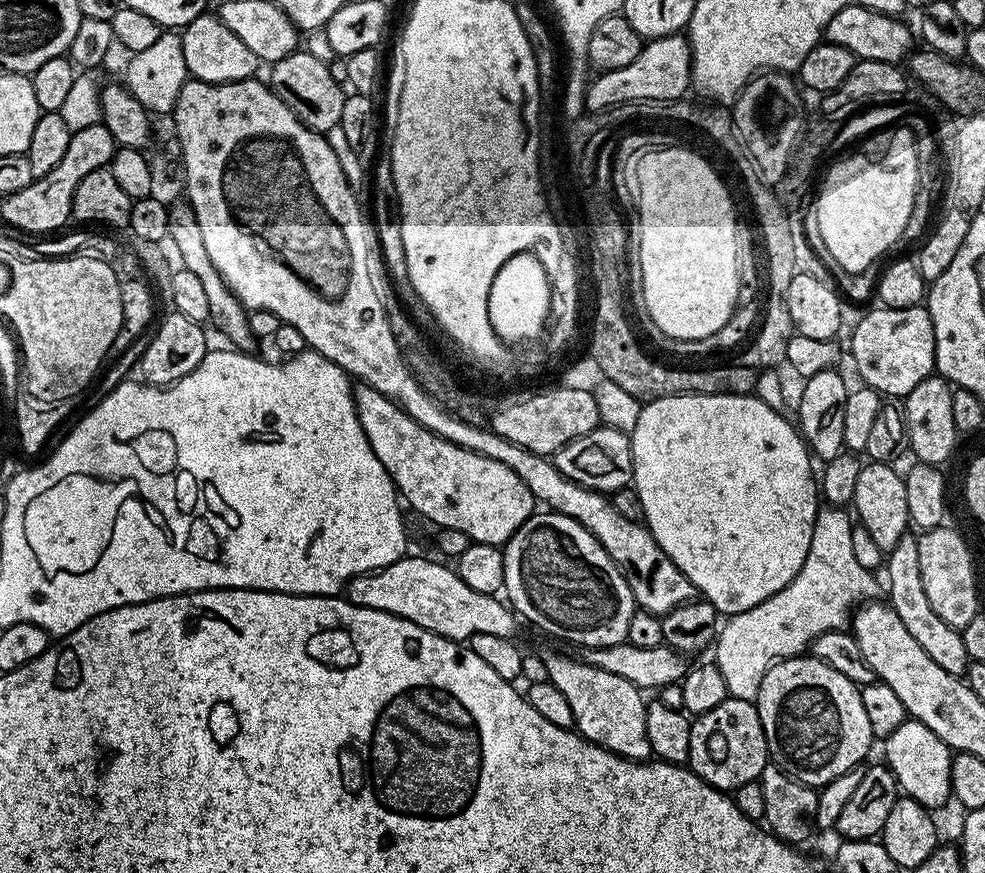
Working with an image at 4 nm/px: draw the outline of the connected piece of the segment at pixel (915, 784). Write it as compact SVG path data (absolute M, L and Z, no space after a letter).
M906 719L894 734L883 737L883 763L894 774L899 791L918 802L923 808L937 810L947 801L951 801L951 764L954 753L951 748L922 722Z

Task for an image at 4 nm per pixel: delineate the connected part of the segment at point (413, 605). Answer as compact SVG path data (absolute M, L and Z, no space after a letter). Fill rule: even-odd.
M406 554L398 562L377 572L355 576L346 585L347 600L363 608L394 614L457 642L467 642L474 634L498 634L509 638L517 635L517 613L503 599L470 590L460 575L449 565L447 568L439 564L444 563L439 559L423 560L412 555Z

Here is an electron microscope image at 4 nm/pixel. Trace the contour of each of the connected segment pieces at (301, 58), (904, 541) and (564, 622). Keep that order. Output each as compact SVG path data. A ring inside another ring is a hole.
M297 50L291 52L286 58L275 61L271 65L272 80L270 87L280 101L290 110L300 121L315 132L326 134L331 128L340 126L342 118L342 106L346 95L346 88L336 81L336 76L315 56L312 52Z
M905 534L898 538L896 545L886 554L886 569L888 568L888 584L886 580L886 600L891 604L894 614L902 618L902 626L914 637L914 642L946 670L946 674L963 677L968 671L969 658L966 645L962 642L959 628L951 628L934 612L926 596L922 584L922 570L918 563L918 539L915 535ZM888 592L888 596L887 596Z
M536 510L520 529L503 545L504 586L508 592L506 600L521 617L537 624L544 632L557 636L560 640L569 640L584 648L605 648L623 644L628 639L628 627L632 613L638 605L632 599L632 591L626 578L615 562L606 554L604 547L596 541L594 534L586 530L574 518L561 512Z

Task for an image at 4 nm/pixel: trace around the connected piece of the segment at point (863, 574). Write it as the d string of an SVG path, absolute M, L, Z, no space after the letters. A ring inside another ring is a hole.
M840 506L821 507L816 513L806 562L802 562L798 574L794 574L792 581L782 590L778 590L778 594L758 602L758 606L739 612L736 616L729 616L723 621L714 641L714 653L716 652L714 663L725 679L731 699L755 701L766 670L770 670L772 665L780 660L801 655L811 645L812 640L818 638L818 634L826 634L839 628L847 629L854 609L865 602L875 601L879 597L876 596L879 592L881 595L881 581L879 584L875 580L877 577L854 559L854 550L850 543L854 520L849 513L848 517L844 512L847 511Z

